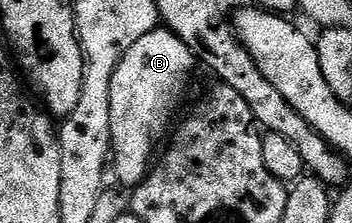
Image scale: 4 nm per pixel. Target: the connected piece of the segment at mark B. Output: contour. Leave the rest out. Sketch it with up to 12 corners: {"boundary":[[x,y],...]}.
{"boundary":[[163,27],[110,79],[110,161],[144,182],[197,65]]}

